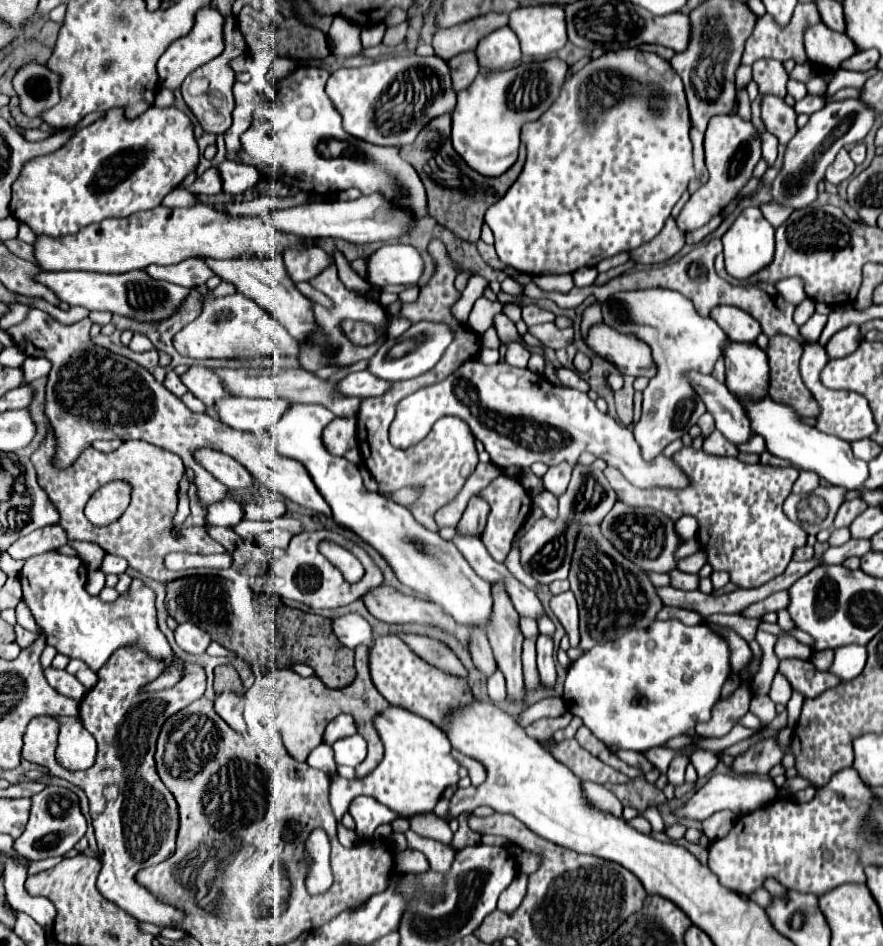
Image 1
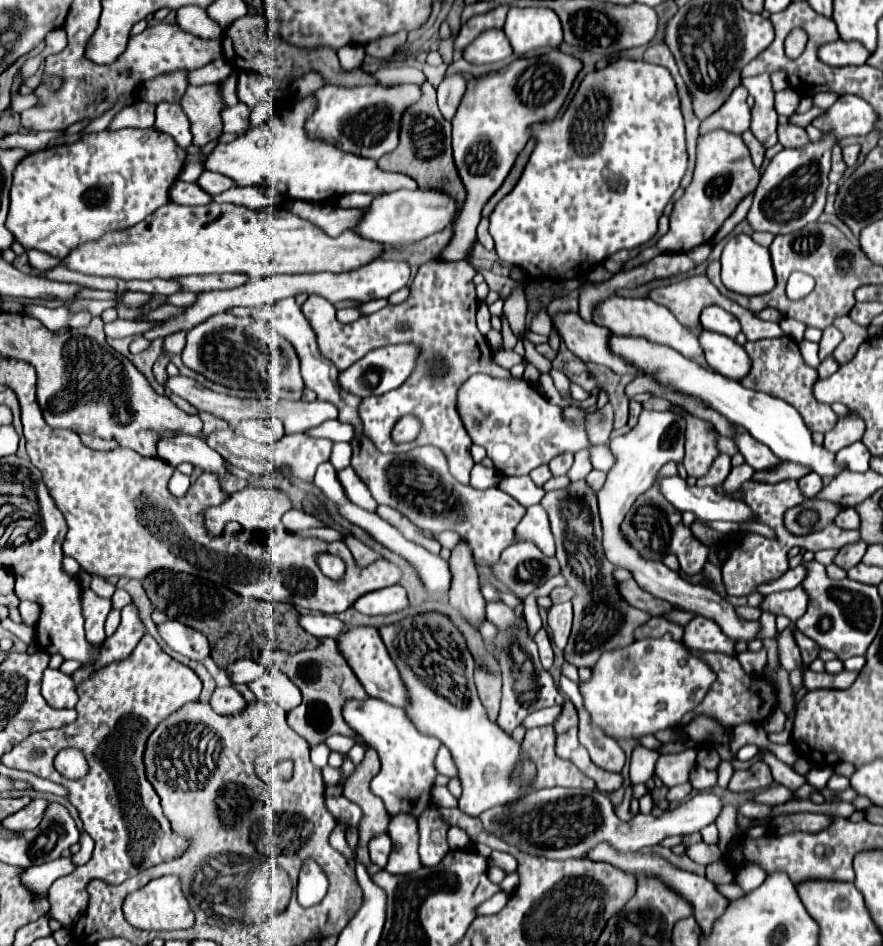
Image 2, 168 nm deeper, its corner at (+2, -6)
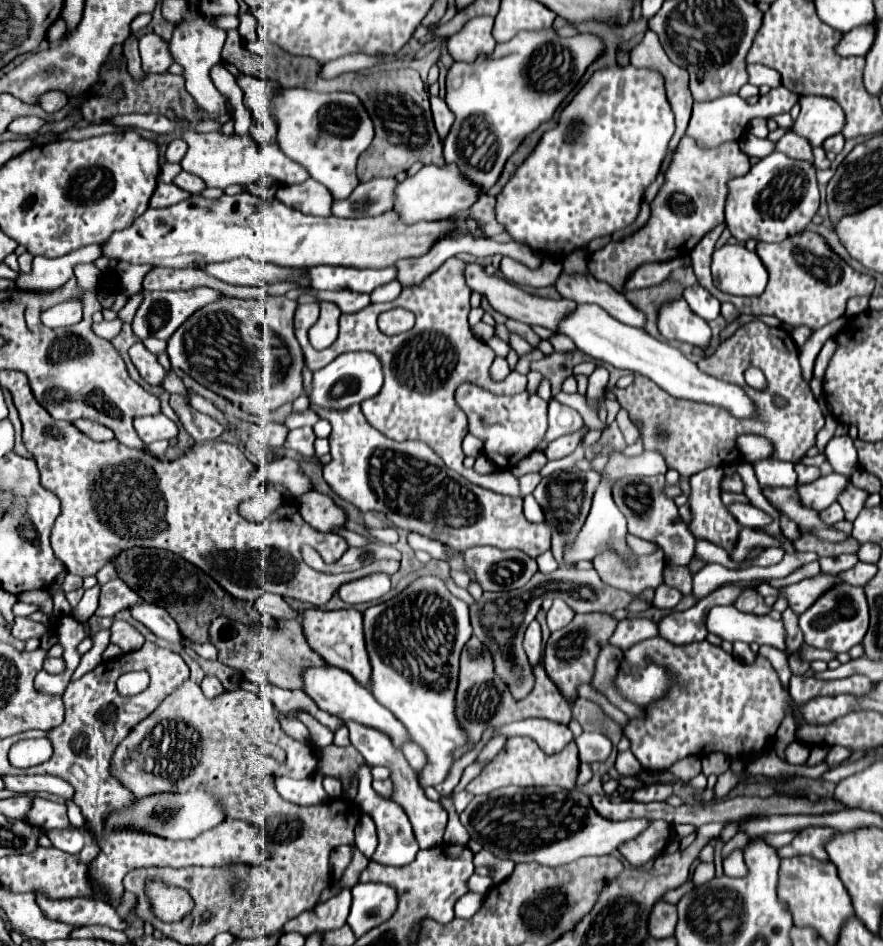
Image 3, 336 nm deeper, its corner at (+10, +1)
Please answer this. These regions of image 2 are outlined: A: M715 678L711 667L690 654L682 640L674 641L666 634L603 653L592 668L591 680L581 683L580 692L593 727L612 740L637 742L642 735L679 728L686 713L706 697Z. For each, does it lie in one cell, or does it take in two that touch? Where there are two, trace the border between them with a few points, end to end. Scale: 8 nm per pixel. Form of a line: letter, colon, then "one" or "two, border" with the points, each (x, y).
A: one

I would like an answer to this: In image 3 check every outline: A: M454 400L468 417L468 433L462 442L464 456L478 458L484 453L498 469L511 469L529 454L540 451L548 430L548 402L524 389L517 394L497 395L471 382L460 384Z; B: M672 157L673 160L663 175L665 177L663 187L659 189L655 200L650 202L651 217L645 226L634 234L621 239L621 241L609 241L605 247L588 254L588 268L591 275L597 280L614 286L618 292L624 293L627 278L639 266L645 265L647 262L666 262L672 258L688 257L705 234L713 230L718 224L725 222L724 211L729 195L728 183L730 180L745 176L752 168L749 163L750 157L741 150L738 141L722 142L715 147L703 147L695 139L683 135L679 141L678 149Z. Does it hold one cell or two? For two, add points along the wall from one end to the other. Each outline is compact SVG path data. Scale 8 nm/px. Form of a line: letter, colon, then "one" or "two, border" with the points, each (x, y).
A: two, border (468, 433), (472, 433), (481, 442), (484, 452)
B: one

